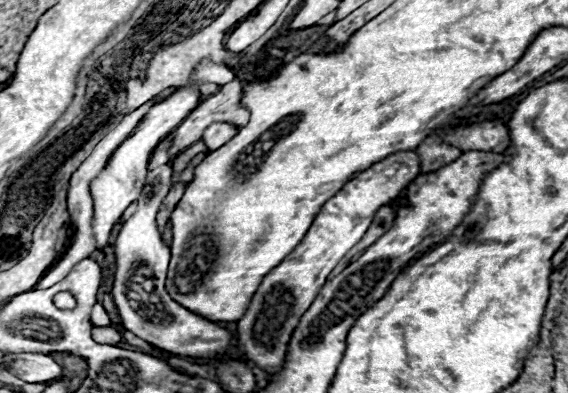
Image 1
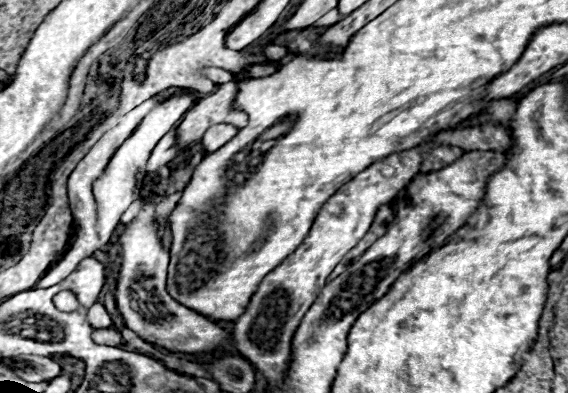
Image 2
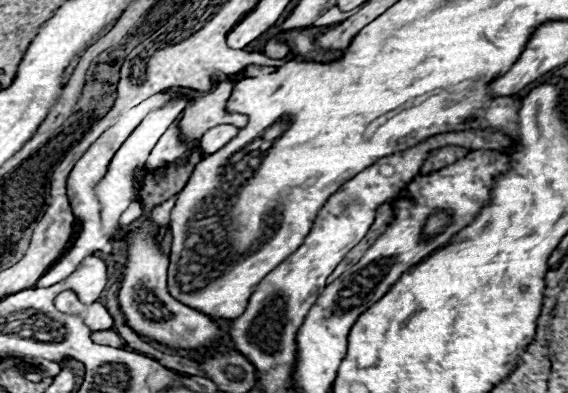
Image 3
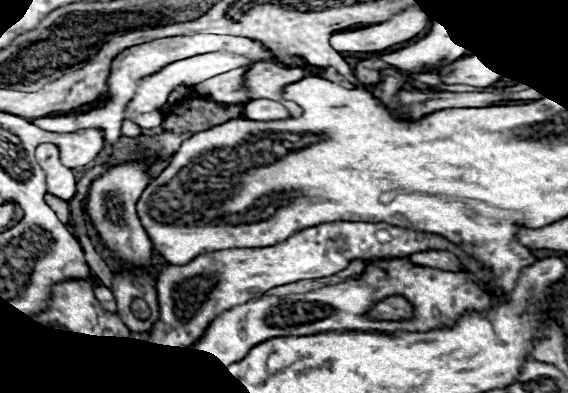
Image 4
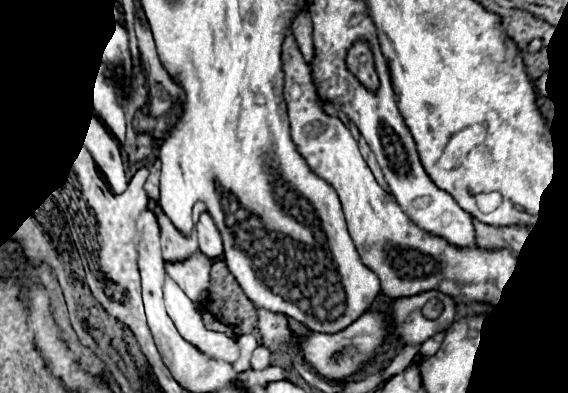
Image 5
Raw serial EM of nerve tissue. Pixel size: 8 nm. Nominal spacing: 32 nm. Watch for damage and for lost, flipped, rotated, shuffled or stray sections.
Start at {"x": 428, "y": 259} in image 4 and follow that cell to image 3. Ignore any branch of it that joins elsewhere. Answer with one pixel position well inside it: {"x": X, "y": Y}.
{"x": 440, "y": 158}

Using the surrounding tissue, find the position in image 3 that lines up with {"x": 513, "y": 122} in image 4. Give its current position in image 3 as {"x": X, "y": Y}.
{"x": 425, "y": 1}

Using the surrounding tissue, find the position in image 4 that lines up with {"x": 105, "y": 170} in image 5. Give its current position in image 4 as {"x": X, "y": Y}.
{"x": 357, "y": 33}

